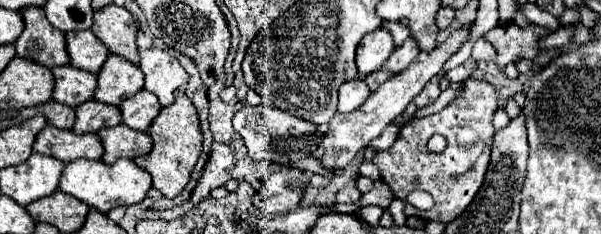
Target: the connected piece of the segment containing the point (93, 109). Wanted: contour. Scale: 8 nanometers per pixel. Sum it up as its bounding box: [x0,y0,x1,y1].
[72,100,122,134]

